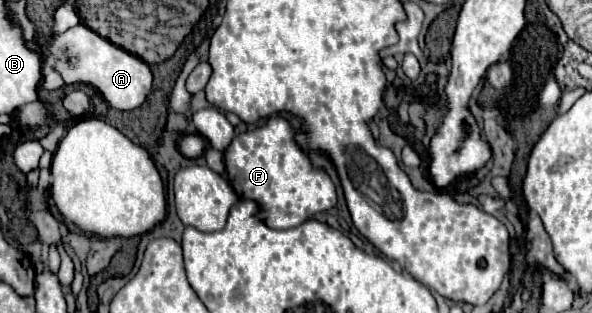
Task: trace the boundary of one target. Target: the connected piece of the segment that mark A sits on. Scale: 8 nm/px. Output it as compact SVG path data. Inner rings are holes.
M78 23L76 27L64 31L62 35L52 35L46 39L46 43L40 49L42 57L48 57L50 53L56 59L56 71L64 79L66 85L92 85L110 107L114 109L136 109L144 103L146 95L152 87L152 71L150 67L134 57L132 53L126 53L124 49L118 49L86 25ZM56 41L64 41L64 47L56 45Z

